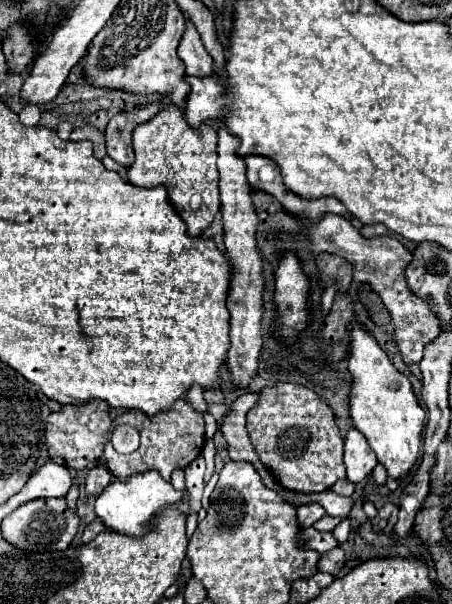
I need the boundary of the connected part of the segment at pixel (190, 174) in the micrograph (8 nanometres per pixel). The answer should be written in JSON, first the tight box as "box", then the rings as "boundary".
{"box":[128,104,220,236],"boundary":[[[170,104],[146,124],[134,128],[134,150],[136,160],[128,168],[128,182],[144,188],[164,184],[178,216],[186,222],[190,236],[198,236],[208,228],[220,208],[216,130],[210,124],[200,124],[198,128],[188,126],[184,112],[176,104]]]}

